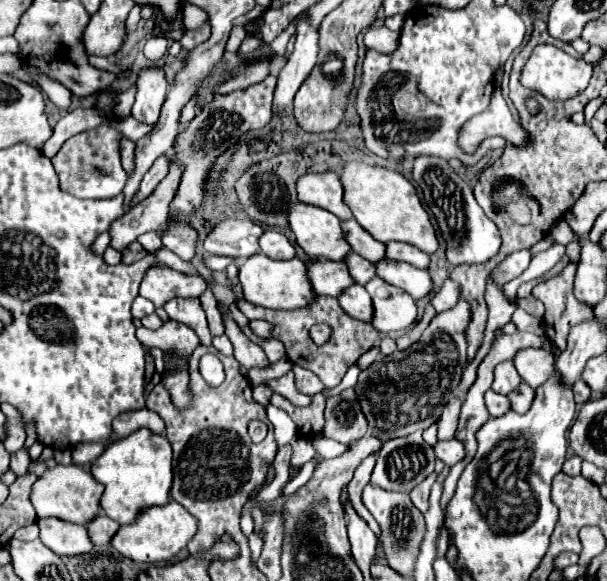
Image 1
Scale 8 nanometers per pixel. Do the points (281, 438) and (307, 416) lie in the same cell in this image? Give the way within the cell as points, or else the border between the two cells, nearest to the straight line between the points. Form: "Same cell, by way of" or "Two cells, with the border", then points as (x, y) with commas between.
Two cells, with the border (270, 404), (288, 413), (290, 419), (294, 421), (296, 427), (298, 428), (299, 436)

